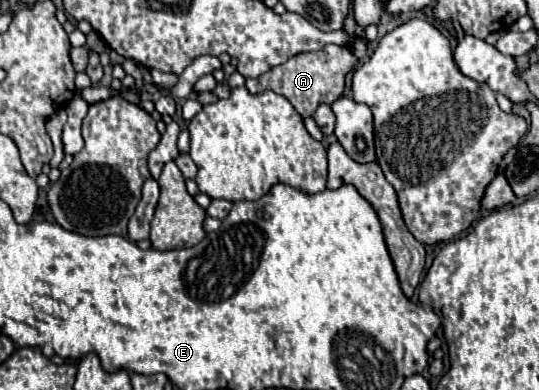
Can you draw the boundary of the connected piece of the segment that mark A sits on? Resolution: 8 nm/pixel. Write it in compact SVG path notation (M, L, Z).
M328 44L318 52L308 52L308 54L298 54L294 58L290 58L288 62L268 70L266 74L262 74L260 78L248 78L246 80L246 88L250 94L260 94L266 90L272 90L280 96L286 96L290 100L290 104L296 108L296 112L302 118L308 118L316 112L316 108L326 102L332 104L336 98L342 96L344 90L344 78L346 74L356 66L358 58L354 56L350 46L336 46L336 44Z

